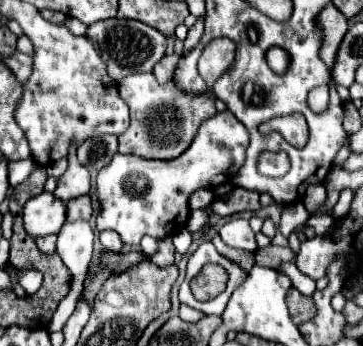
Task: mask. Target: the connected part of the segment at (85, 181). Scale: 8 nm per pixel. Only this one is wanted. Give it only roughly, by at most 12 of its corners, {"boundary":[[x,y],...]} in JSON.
{"boundary":[[72,144],[69,167],[53,195],[61,201],[87,195],[91,177]]}

